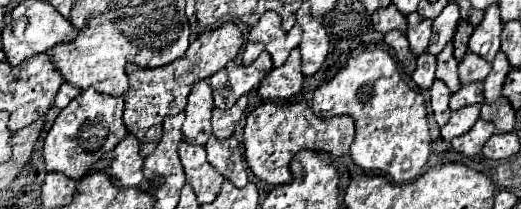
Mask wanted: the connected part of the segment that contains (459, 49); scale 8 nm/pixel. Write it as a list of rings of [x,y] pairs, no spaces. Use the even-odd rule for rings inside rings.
[[[460,20],[458,30],[454,32],[454,40],[452,40],[456,60],[462,60],[462,56],[466,54],[466,50],[468,50],[468,38],[470,38],[472,30],[474,30],[474,26],[470,26],[466,20]]]

